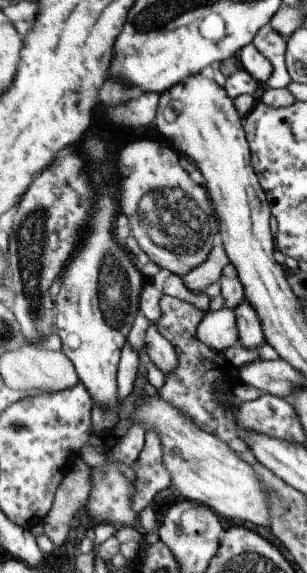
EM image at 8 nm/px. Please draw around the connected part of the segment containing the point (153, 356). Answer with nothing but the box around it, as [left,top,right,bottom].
[146,323,179,376]

